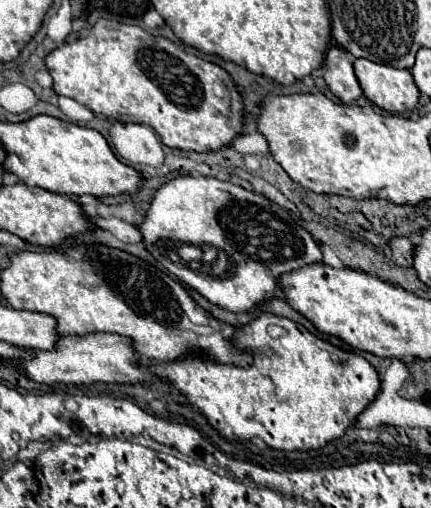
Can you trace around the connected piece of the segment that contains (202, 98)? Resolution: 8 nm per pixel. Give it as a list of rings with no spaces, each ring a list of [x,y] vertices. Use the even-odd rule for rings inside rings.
[[[102,18],[90,28],[88,36],[78,38],[74,42],[66,42],[64,46],[48,54],[46,68],[54,78],[56,94],[74,98],[82,106],[90,108],[94,114],[102,114],[116,120],[144,122],[152,126],[160,140],[170,148],[194,152],[218,150],[230,146],[242,132],[246,110],[230,74],[218,64],[186,54],[184,50],[180,58],[178,44],[162,36],[152,36],[146,30],[140,30],[138,26],[128,26]]]

